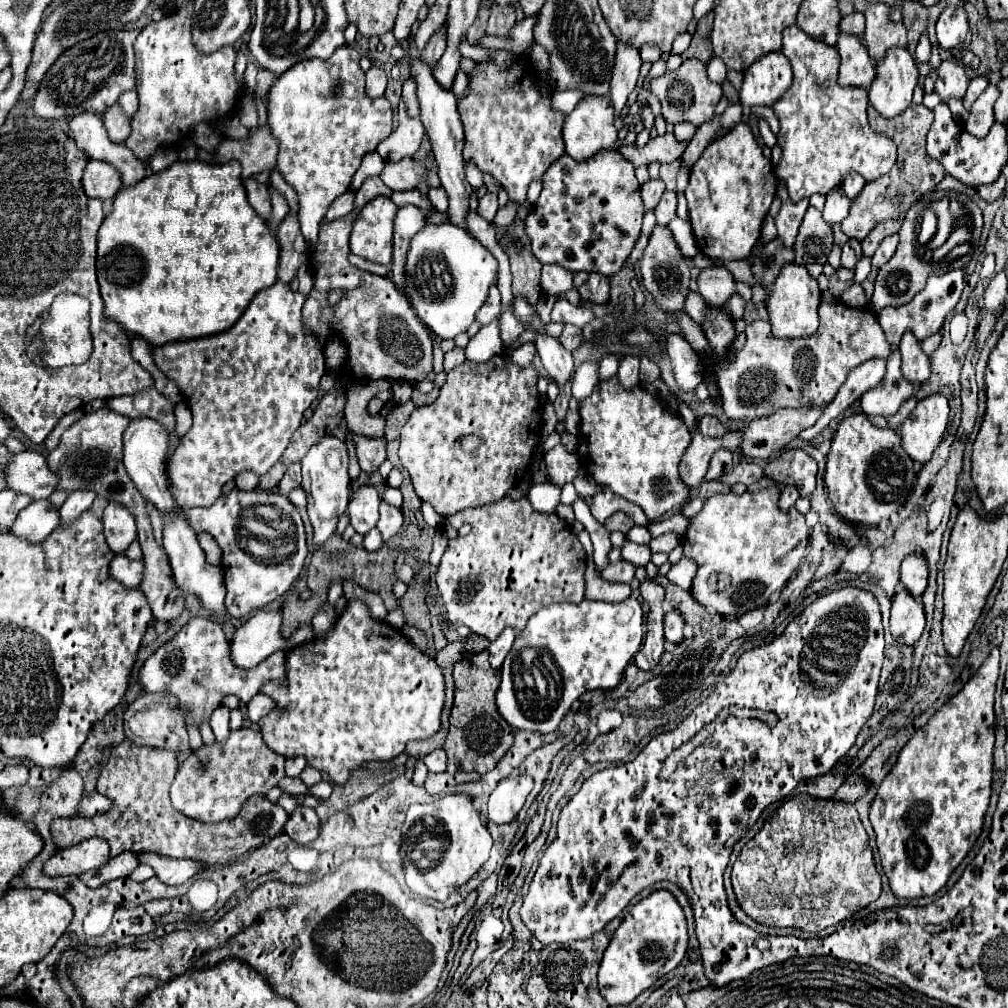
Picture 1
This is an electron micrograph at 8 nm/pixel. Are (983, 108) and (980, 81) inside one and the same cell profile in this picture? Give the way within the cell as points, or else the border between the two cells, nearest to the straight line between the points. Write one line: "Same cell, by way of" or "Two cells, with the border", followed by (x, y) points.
Two cells, with the border (969, 111), (970, 107), (975, 103), (975, 100), (979, 98), (979, 96), (985, 91), (985, 88), (987, 88), (987, 86), (990, 84)

